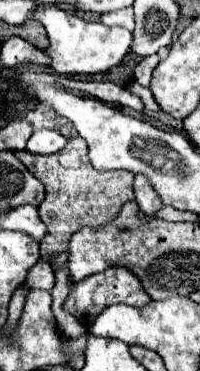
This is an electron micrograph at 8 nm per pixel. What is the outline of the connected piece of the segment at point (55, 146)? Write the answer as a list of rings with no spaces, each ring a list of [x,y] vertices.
[[[40,129],[34,131],[32,137],[28,139],[28,147],[26,151],[36,153],[36,155],[50,155],[60,151],[66,145],[66,137],[62,137],[58,131],[50,131],[50,129]]]

